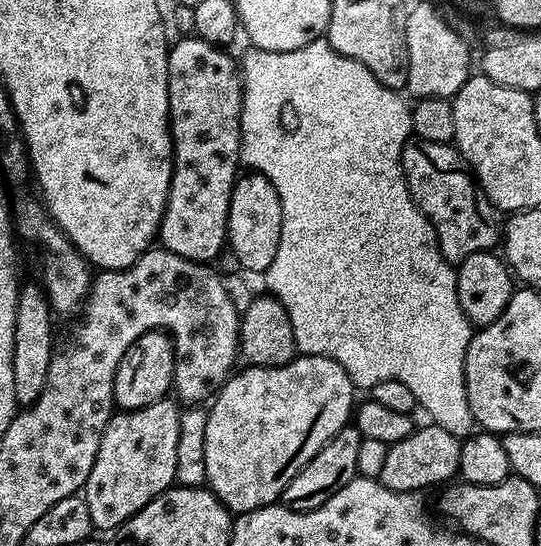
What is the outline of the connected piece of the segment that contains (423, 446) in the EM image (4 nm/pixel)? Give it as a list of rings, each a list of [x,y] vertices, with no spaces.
[[[425,423],[422,429],[421,426],[414,428],[407,439],[399,439],[399,443],[389,446],[379,480],[396,493],[420,494],[421,489],[429,489],[432,485],[444,486],[458,476],[461,443],[462,438],[451,435],[451,431],[443,431],[443,427]]]

